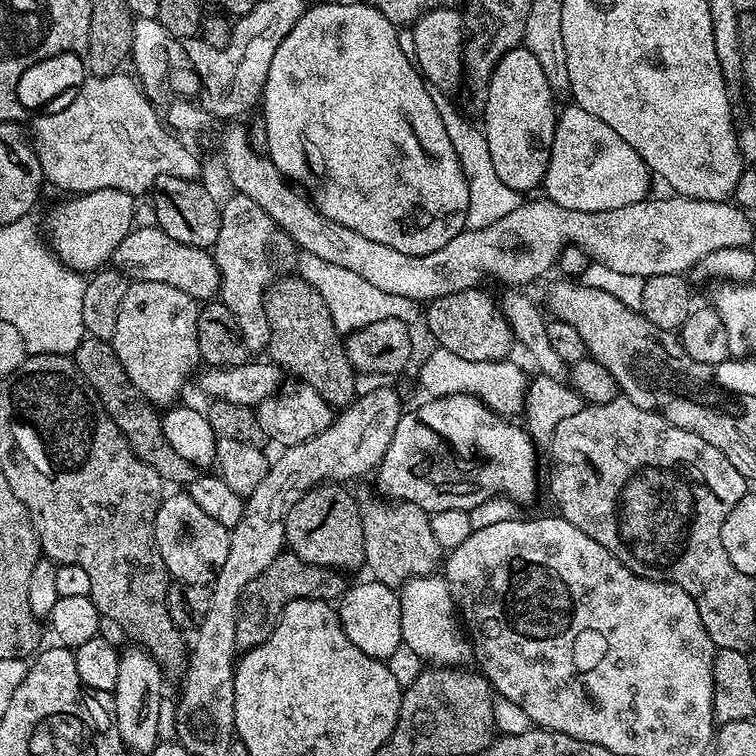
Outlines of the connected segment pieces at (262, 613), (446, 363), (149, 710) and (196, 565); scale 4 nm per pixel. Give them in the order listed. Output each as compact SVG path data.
M281 552L258 578L254 578L246 586L244 597L240 599L240 609L236 615L236 646L237 649L247 650L266 642L276 629L276 623L286 610L286 606L295 600L326 600L339 601L346 591L344 584L345 573L335 568L307 564L302 562L293 552Z
M439 346L433 349L420 368L420 384L427 397L436 399L466 393L478 397L492 412L500 415L512 418L514 414L523 413L530 380L513 359L473 362Z
M128 647L120 652L118 682L115 692L112 693L114 714L118 718L118 734L129 753L144 752L144 754L151 754L156 745L161 743L158 734L158 706L165 695L165 673L162 671L159 662L145 648Z
M176 490L173 492L176 492L173 496L172 493L165 495L156 512L154 534L156 535L158 554L162 554L162 562L166 562L166 570L173 581L182 584L211 585L218 570L222 570L222 566L226 562L226 550L230 550L230 530L226 526L214 522L214 518L210 518L210 514L205 514L199 508L198 502L194 502L194 498L188 496L187 491Z

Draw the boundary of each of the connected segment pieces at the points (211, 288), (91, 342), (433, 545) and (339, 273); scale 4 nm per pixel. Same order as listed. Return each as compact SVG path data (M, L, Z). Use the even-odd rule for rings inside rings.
M133 227L132 231L118 242L110 264L118 269L129 281L135 282L166 282L166 286L174 286L174 290L182 290L190 299L197 302L208 302L220 291L220 275L216 266L216 259L211 251L198 246L182 246L182 242L174 242L170 234L161 228Z
M88 336L77 346L74 359L76 369L80 371L84 381L96 391L102 406L108 411L126 442L130 442L130 450L134 450L134 454L138 454L138 458L142 458L142 462L146 462L146 466L153 468L169 485L186 486L194 482L198 474L197 468L186 462L186 458L181 458L175 452L174 446L166 442L166 434L160 421L161 413L137 390L134 382L130 382L122 362L118 362L118 354L114 354L111 343Z
M372 500L360 509L364 531L364 562L367 571L372 571L369 572L371 579L387 588L399 589L415 576L433 575L441 567L442 549L431 530L429 513L405 500L384 500Z
M301 251L298 256L298 274L318 294L322 294L322 302L326 302L326 310L330 310L330 318L334 318L334 326L341 334L356 332L370 322L382 322L382 318L398 318L406 322L412 335L413 349L420 350L424 343L429 343L428 325L422 319L422 308L415 300L399 297L398 294L378 290L371 282L345 267L334 266L315 254Z

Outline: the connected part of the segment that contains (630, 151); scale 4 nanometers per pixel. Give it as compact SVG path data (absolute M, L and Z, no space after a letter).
M574 102L557 115L550 162L542 185L547 199L558 206L566 206L566 210L618 210L618 206L630 206L649 199L648 187L652 183L653 177L638 150L634 150L634 146L624 141L611 126L606 126L602 118L586 114L586 110Z

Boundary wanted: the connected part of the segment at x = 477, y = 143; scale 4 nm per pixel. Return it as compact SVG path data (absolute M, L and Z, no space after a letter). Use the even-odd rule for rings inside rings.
M432 92L434 106L438 106L438 114L442 114L442 126L446 126L446 134L450 134L450 143L458 154L458 162L462 166L462 174L466 174L466 186L470 190L470 206L468 207L467 227L480 228L490 226L506 214L510 214L522 202L521 193L510 190L502 178L494 170L494 162L490 162L490 146L486 142L483 131L470 124L464 117L456 113L452 105L453 97L446 92Z

